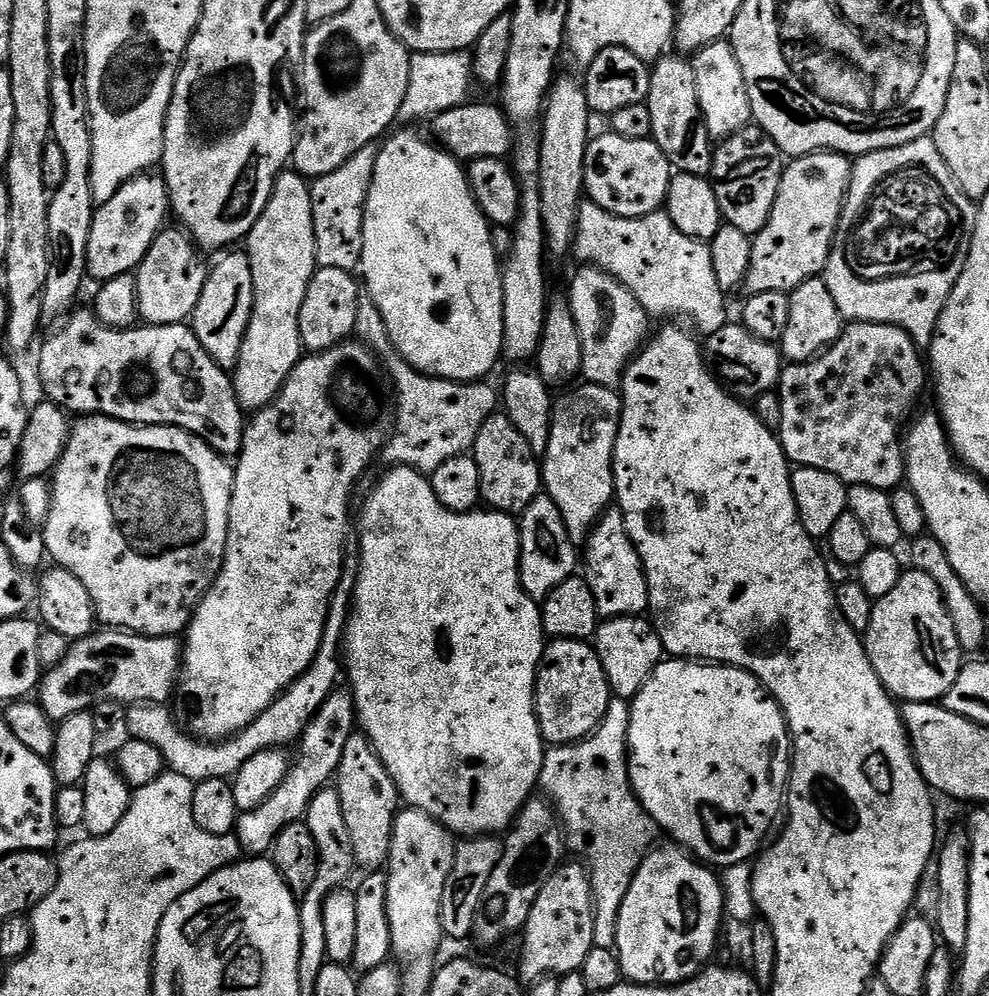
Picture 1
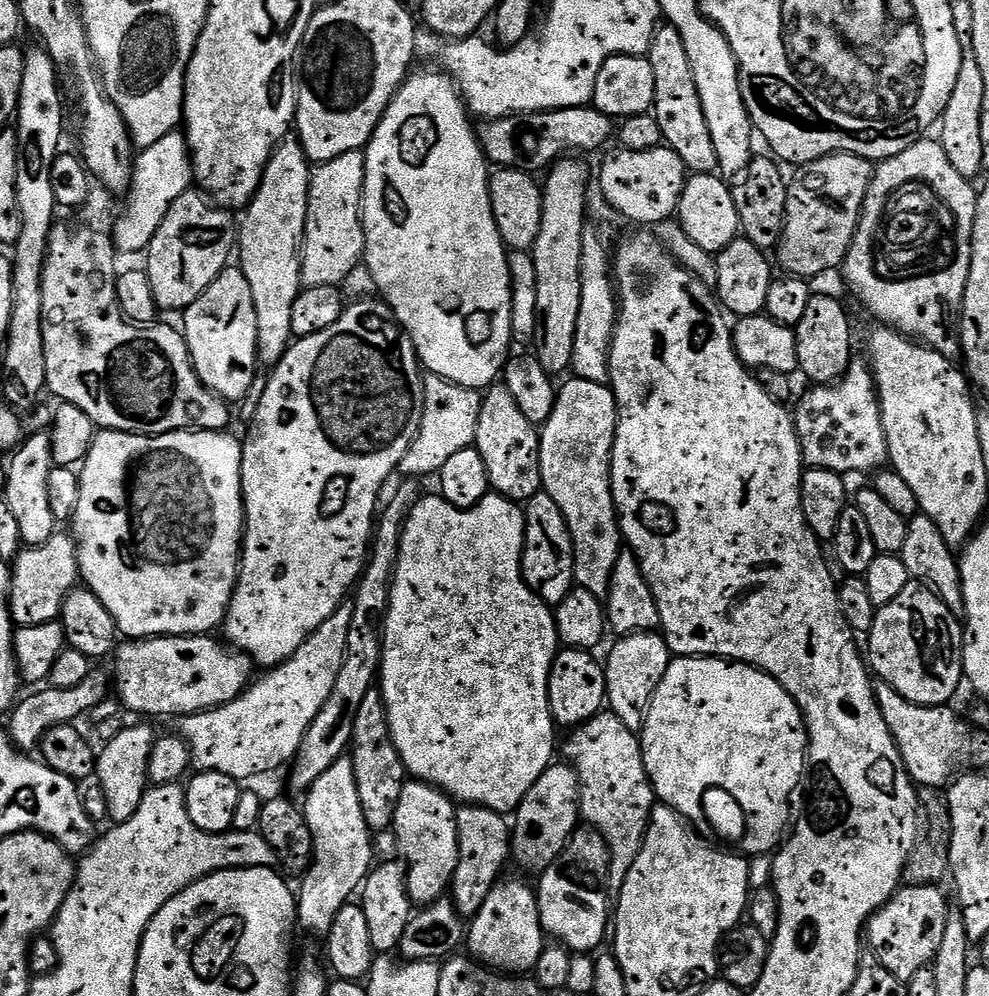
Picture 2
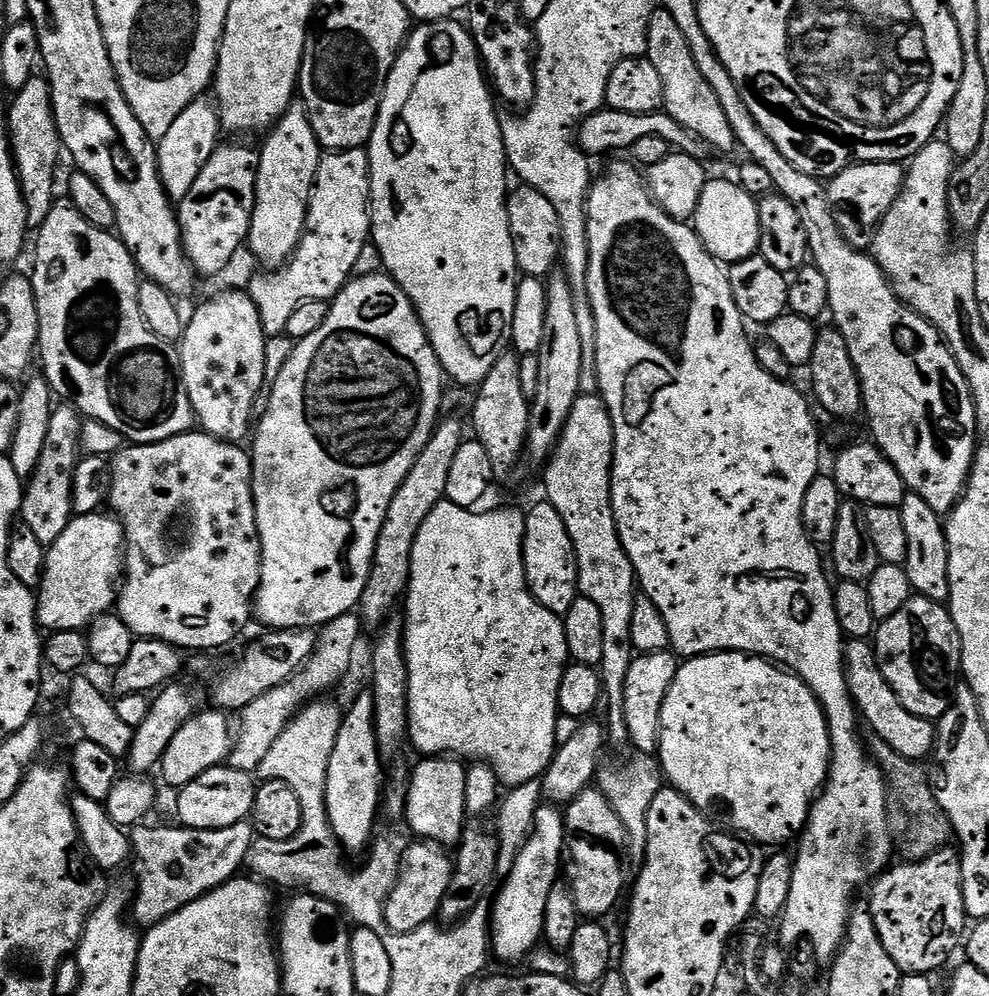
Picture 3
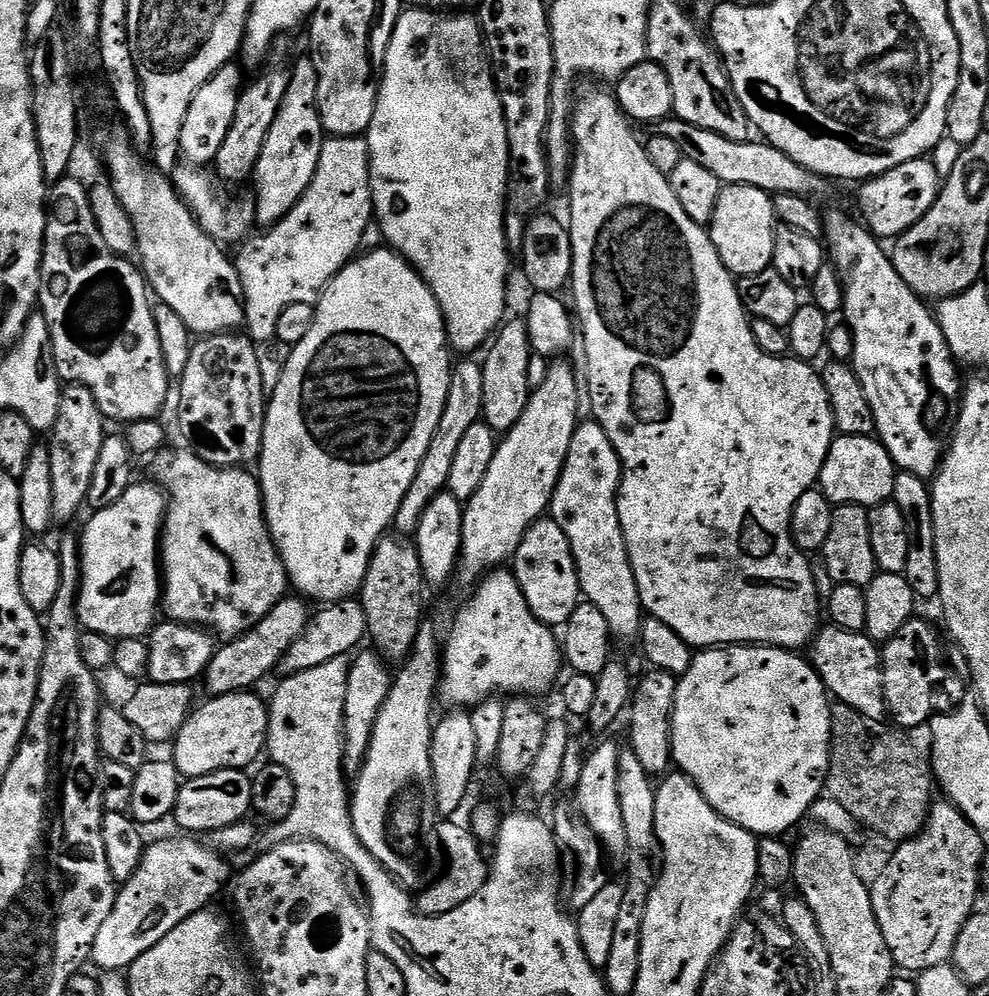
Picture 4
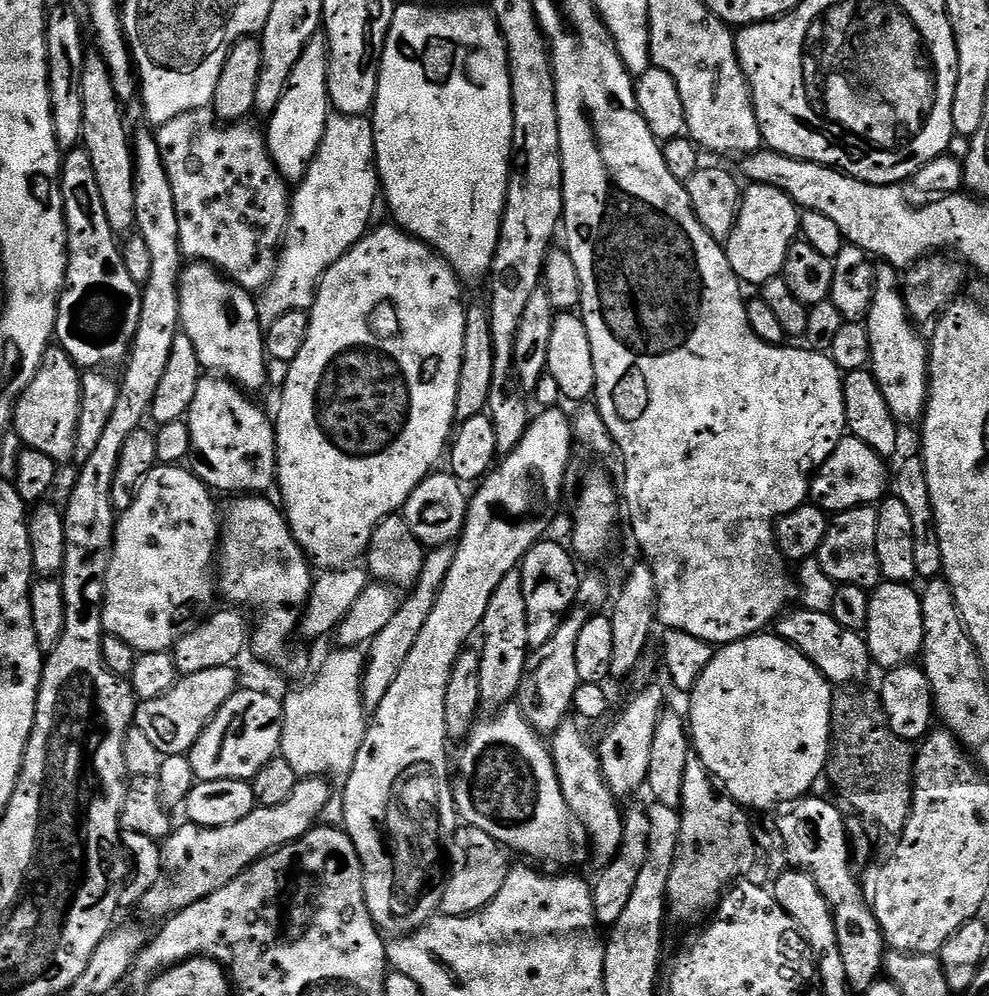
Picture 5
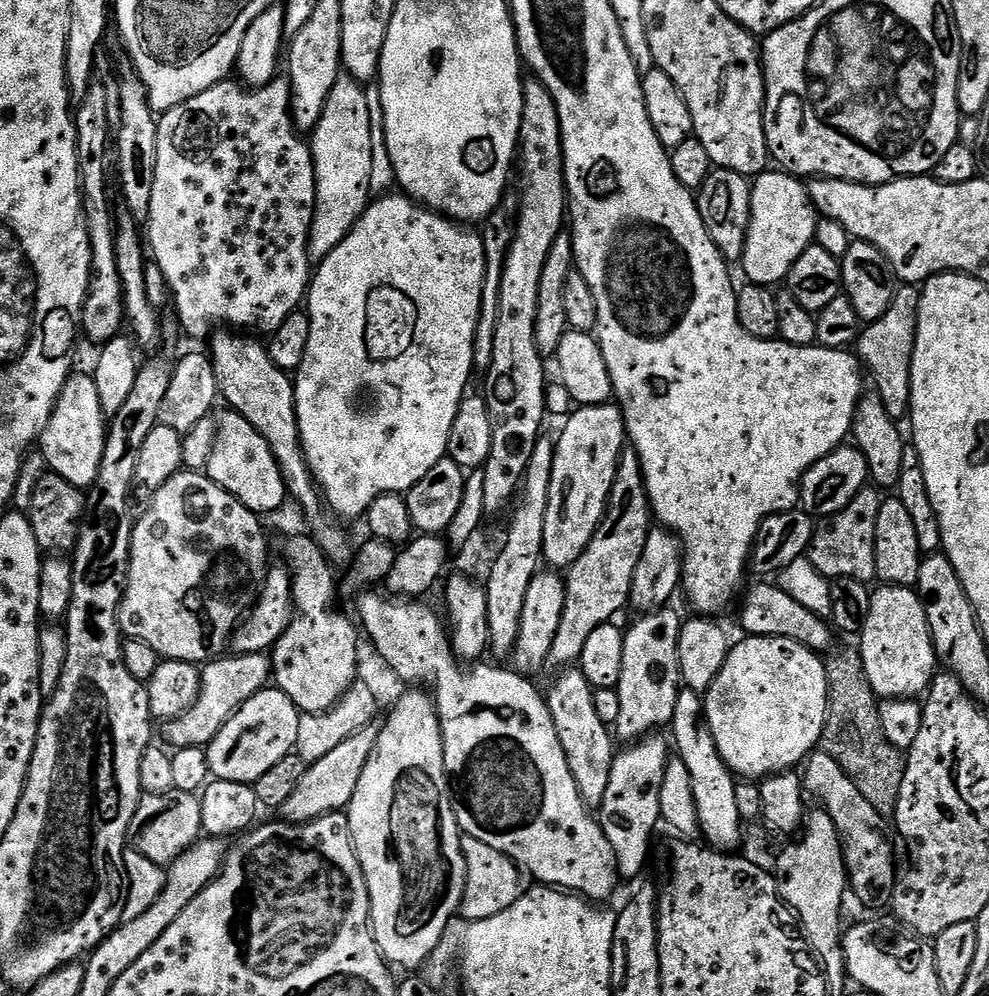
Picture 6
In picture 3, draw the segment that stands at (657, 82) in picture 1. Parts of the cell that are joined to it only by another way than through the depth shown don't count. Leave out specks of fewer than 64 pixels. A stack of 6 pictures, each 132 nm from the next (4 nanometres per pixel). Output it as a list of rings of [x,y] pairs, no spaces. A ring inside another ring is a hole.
[[[657,7],[648,23],[646,59],[658,70],[658,78],[662,78],[663,111],[674,118],[674,122],[693,132],[709,149],[728,152],[737,147],[736,135],[726,119],[726,110],[722,110],[722,102],[718,102],[718,94],[714,94],[714,86],[702,78],[698,62],[694,62],[694,54],[690,54],[690,42],[686,42],[682,30],[678,30],[665,8]]]

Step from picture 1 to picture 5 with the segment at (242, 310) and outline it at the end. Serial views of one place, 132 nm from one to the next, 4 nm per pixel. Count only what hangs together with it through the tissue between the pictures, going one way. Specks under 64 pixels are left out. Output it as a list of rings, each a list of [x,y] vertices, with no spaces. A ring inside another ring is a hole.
[[[201,378],[198,394],[190,402],[187,414],[190,430],[190,470],[209,489],[232,494],[264,494],[276,482],[276,430],[273,421],[255,404],[253,397],[243,388],[223,378]]]

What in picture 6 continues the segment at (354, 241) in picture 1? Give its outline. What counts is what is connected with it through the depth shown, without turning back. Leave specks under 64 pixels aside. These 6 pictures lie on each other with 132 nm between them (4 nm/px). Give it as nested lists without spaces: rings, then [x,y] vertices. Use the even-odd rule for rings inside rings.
[[[340,75],[334,90],[326,98],[322,118],[318,118],[310,133],[310,147],[316,175],[316,209],[310,226],[308,254],[313,261],[325,260],[350,234],[358,218],[370,203],[373,195],[370,186],[373,146],[371,146],[371,118],[365,85],[353,76]]]

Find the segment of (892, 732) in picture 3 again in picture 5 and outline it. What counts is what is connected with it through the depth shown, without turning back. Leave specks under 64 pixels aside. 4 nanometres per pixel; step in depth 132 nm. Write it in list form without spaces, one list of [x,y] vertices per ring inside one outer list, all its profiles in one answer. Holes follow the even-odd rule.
[[[785,611],[780,619],[775,621],[775,635],[785,640],[787,644],[794,645],[828,679],[829,684],[856,686],[864,682],[868,671],[874,668],[874,661],[868,649],[867,639],[861,633],[846,630],[846,626],[838,626],[831,612],[792,611]]]

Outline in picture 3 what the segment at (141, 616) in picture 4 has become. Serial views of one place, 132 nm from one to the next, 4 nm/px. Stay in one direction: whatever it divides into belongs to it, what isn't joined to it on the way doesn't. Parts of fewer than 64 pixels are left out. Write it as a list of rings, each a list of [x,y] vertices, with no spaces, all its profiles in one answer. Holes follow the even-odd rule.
[[[91,512],[88,516],[73,516],[62,534],[47,549],[44,557],[44,577],[36,596],[36,618],[41,629],[49,633],[87,629],[93,620],[111,613],[118,600],[118,585],[124,572],[124,527],[115,515]]]

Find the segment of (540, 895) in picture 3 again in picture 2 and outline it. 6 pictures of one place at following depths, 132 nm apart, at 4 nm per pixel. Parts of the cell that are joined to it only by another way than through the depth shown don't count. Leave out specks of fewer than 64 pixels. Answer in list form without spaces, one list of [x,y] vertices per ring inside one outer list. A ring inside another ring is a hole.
[[[507,878],[497,881],[482,910],[471,919],[466,930],[466,946],[471,950],[471,957],[493,971],[507,975],[531,973],[545,943],[546,933],[541,926],[535,889]]]

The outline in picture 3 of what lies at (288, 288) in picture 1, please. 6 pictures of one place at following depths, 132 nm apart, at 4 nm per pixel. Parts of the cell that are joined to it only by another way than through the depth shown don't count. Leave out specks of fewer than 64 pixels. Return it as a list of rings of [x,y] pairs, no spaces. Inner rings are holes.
[[[300,102],[293,103],[267,136],[264,148],[259,149],[256,205],[246,244],[266,267],[279,270],[291,260],[300,245],[322,149],[308,117],[308,109]]]

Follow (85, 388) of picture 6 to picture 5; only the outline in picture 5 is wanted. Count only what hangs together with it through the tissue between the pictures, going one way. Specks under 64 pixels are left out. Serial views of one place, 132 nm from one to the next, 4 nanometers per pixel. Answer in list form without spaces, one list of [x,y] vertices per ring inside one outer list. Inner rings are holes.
[[[50,346],[34,374],[30,386],[21,392],[12,409],[11,427],[24,448],[33,448],[57,462],[71,461],[76,455],[76,431],[80,413],[81,369],[59,346]]]

